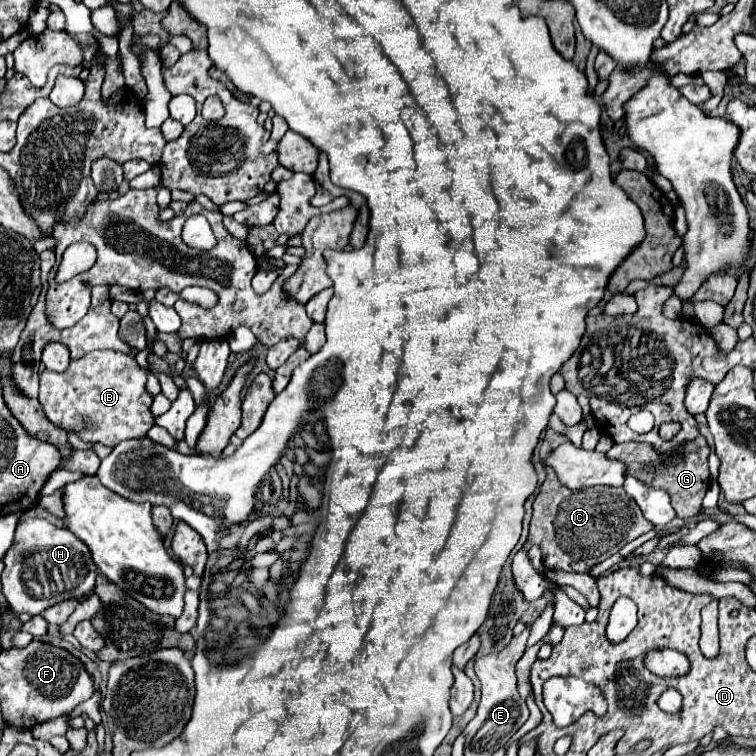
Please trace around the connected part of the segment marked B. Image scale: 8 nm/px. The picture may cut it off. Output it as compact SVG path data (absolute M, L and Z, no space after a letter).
M91 351L83 355L77 361L71 361L67 371L55 373L45 369L43 371L43 383L39 391L39 403L47 415L47 419L57 425L63 431L75 433L81 441L93 441L103 443L109 447L115 447L119 441L127 439L143 439L147 431L153 427L153 413L151 403L153 395L145 389L147 383L147 371L141 369L131 355L123 355L119 351Z

